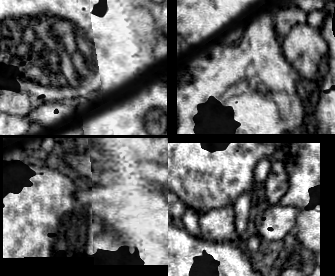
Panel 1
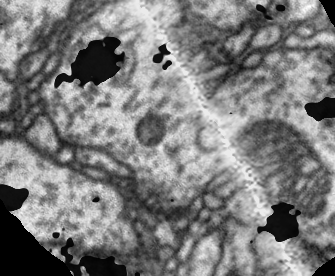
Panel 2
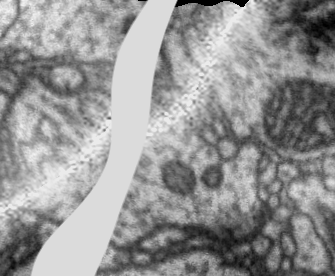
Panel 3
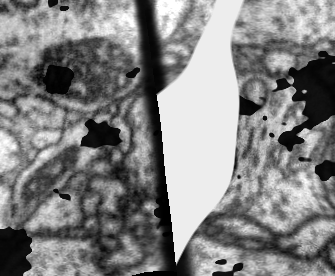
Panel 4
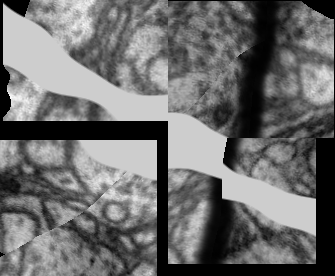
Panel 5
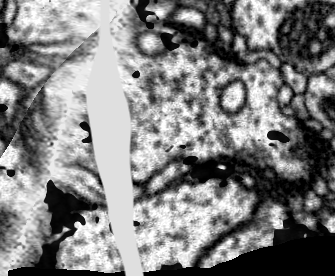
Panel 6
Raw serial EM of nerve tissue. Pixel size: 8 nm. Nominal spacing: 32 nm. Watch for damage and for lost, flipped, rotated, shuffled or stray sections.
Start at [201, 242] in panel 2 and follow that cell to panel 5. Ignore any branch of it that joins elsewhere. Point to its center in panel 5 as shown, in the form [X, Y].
[323, 82]

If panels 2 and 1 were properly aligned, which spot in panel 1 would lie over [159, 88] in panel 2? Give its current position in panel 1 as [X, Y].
[189, 86]

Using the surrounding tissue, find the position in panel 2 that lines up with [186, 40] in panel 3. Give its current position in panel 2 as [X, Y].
[266, 29]

